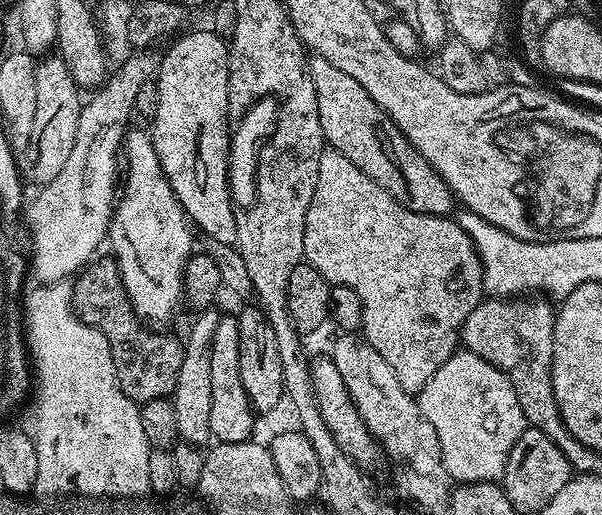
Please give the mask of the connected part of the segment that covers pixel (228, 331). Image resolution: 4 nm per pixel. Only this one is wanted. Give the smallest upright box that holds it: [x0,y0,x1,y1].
[211,315,256,442]

